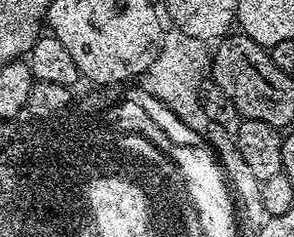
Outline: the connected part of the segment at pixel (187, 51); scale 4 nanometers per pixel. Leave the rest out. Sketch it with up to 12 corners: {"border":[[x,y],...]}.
{"border":[[164,34],[148,91],[185,126],[210,125],[199,101],[211,49]]}

